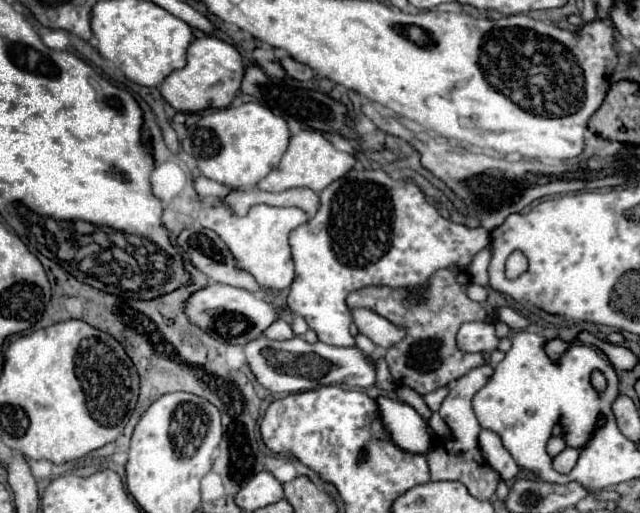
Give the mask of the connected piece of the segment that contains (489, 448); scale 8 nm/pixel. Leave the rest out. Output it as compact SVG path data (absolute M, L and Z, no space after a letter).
M482 430L478 436L478 446L484 456L484 460L500 474L502 480L514 480L518 474L518 464L510 456L510 452L504 448L500 436L492 430Z

